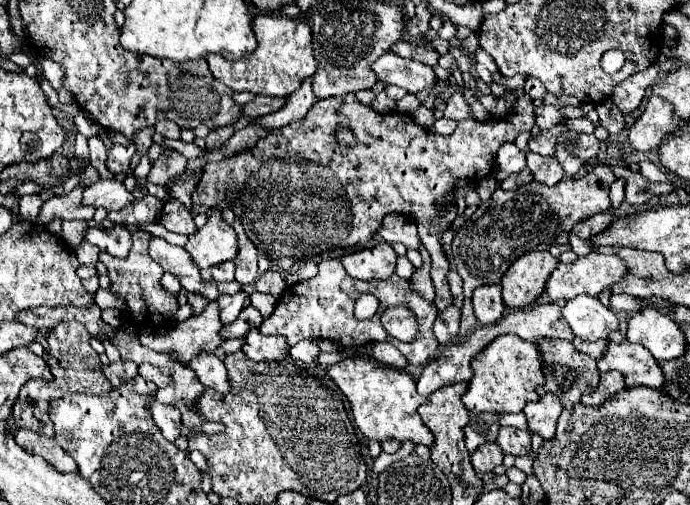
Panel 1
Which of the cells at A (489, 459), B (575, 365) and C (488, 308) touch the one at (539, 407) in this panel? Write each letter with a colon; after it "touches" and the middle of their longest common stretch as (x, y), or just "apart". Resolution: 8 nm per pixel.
A: apart
B: touches (556, 396)
C: apart

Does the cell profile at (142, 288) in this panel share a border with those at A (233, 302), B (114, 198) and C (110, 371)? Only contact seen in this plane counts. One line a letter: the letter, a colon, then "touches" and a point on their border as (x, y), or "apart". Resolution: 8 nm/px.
A: apart
B: apart
C: apart

